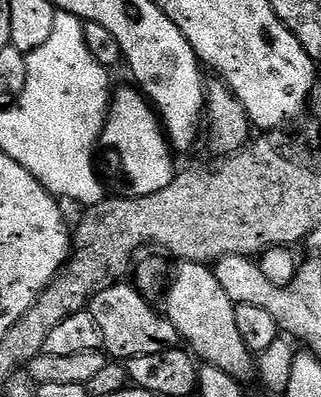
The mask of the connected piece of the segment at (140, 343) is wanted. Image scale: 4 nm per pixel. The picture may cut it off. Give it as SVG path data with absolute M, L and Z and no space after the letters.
M128 282L109 284L92 297L86 311L92 315L94 322L98 322L98 330L102 330L103 349L111 359L126 362L138 354L158 354L181 347L178 330L168 321L167 315L152 304L155 303Z

